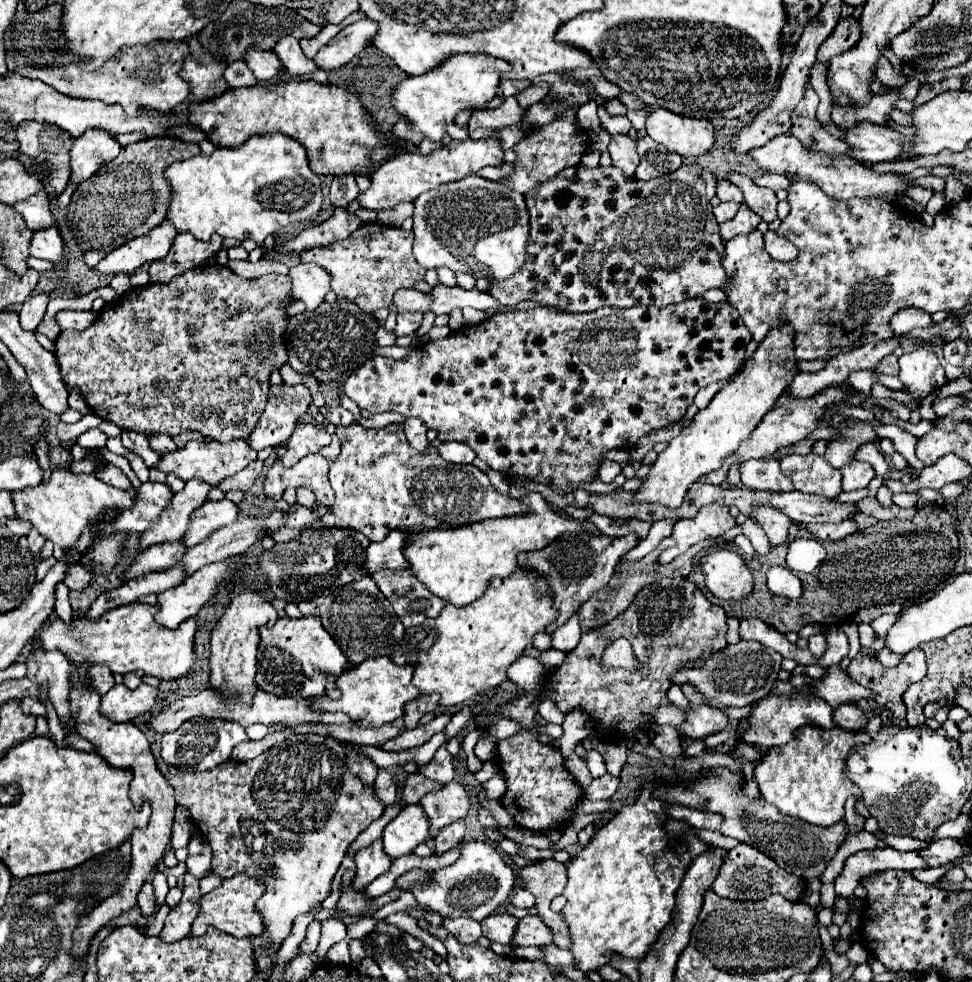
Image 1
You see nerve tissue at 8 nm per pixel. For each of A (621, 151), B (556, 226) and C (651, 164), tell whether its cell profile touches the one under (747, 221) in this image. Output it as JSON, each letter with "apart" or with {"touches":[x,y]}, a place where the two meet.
{"A":"apart","B":{"touches":[719,233]},"C":"apart"}

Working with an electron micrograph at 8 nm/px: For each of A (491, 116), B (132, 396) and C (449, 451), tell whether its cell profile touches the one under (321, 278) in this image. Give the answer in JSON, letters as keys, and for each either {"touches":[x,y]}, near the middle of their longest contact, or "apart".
{"A":"apart","B":{"touches":[290,288]},"C":"apart"}

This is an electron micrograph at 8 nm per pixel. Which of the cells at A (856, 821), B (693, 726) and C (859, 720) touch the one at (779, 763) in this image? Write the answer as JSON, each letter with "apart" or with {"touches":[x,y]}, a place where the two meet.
{"A":{"touches":[844,805]},"B":"apart","C":{"touches":[849,730]}}

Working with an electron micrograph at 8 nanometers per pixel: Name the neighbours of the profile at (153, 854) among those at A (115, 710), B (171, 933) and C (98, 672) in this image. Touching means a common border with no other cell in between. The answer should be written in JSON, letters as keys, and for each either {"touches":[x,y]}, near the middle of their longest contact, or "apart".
{"A":{"touches":[108,717]},"B":"apart","C":{"touches":[90,681]}}

